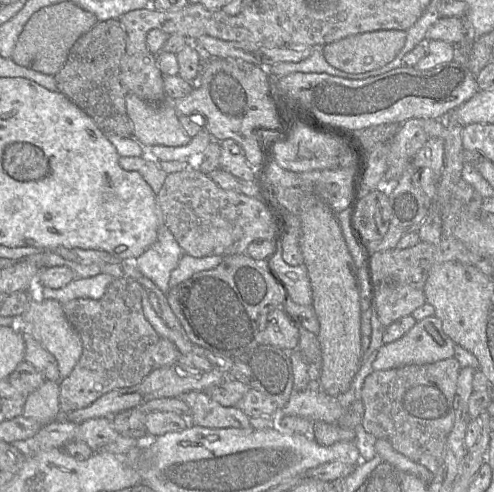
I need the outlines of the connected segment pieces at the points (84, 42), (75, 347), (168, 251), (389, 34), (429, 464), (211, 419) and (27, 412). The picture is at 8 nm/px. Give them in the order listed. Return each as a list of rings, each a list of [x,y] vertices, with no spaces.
[[[118,19],[97,22],[71,48],[61,70],[54,75],[57,90],[92,118],[103,132],[133,137],[126,111],[126,90],[120,81],[121,61],[126,52],[126,33]]]
[[[44,299],[41,302],[30,302],[28,308],[20,317],[14,317],[17,328],[26,329],[32,333],[40,344],[56,359],[61,380],[74,369],[82,353],[82,342],[79,334],[67,320],[63,306],[57,300]]]
[[[162,224],[158,229],[156,242],[136,259],[136,264],[146,278],[167,294],[170,275],[183,254],[173,234]]]
[[[376,30],[326,44],[322,53],[332,67],[360,74],[391,62],[403,47],[405,39],[406,31],[403,30]]]
[[[451,357],[431,364],[372,371],[361,388],[364,406],[361,424],[365,431],[377,439],[386,439],[396,451],[435,474],[443,462],[447,436],[455,421],[454,400],[460,369],[458,360]]]
[[[191,391],[181,396],[181,399],[189,406],[191,410],[190,425],[206,428],[237,428],[249,429],[250,417],[237,407],[225,407],[212,400],[204,391]]]
[[[47,380],[27,396],[22,415],[33,418],[43,426],[58,420],[60,410],[60,389],[55,381]]]

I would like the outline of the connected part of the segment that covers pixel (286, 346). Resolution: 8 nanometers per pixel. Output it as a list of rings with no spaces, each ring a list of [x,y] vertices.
[[[280,308],[267,316],[264,344],[273,345],[284,351],[296,350],[299,346],[299,331],[292,318]]]

